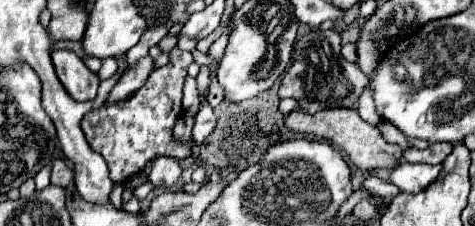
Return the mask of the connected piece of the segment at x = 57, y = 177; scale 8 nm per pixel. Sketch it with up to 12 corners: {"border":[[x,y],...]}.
{"border":[[61,158],[53,160],[51,184],[67,188],[73,170]]}

